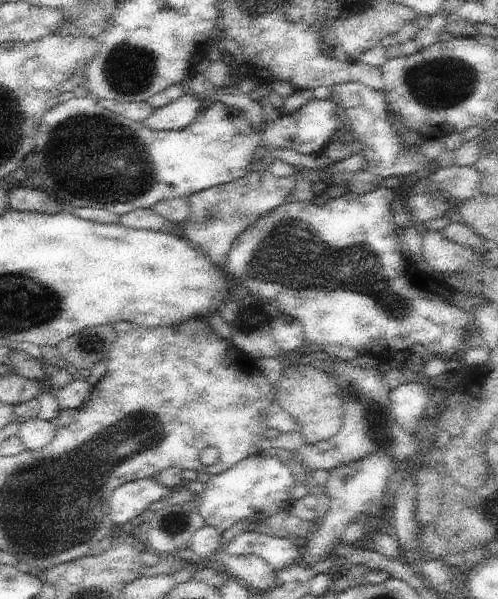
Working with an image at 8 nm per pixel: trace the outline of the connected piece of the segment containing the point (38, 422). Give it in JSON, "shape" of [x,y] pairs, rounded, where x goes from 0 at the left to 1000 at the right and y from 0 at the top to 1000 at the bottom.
{"shape":[[[74,696],[40,706],[34,728],[44,735],[50,750],[80,755],[112,731],[116,716],[114,706],[96,705]]]}

